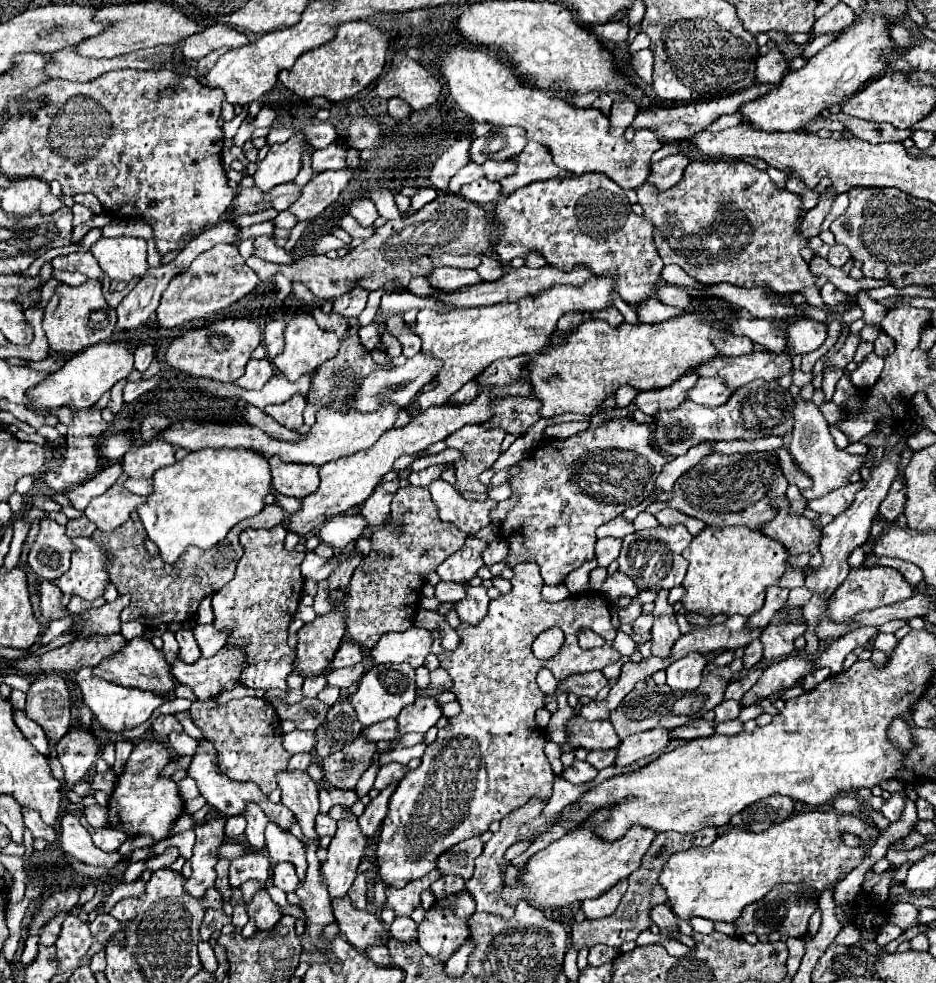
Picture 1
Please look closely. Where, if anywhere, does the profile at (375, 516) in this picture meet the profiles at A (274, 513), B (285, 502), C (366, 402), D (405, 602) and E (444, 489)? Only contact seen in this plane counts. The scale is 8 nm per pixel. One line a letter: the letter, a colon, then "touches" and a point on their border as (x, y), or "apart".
A: apart
B: apart
C: apart
D: touches (390, 511)
E: apart

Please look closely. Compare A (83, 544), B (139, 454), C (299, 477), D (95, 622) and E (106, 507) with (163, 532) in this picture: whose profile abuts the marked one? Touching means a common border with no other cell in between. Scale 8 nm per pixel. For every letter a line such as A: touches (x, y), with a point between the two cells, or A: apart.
A: apart
B: touches (156, 472)
C: touches (270, 475)
D: apart
E: touches (141, 503)

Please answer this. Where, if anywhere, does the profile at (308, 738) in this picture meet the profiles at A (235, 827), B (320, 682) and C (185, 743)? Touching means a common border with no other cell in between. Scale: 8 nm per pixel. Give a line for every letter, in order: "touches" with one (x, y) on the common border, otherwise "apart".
A: apart
B: apart
C: apart

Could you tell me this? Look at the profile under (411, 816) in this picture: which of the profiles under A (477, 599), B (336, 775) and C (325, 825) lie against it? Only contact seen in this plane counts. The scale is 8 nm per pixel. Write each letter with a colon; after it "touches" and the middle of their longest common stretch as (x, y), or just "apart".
A: touches (480, 620)
B: apart
C: apart

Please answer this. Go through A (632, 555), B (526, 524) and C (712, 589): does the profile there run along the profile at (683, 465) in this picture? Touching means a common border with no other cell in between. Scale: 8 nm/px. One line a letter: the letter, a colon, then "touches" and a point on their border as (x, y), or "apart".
A: apart
B: touches (658, 476)
C: apart

